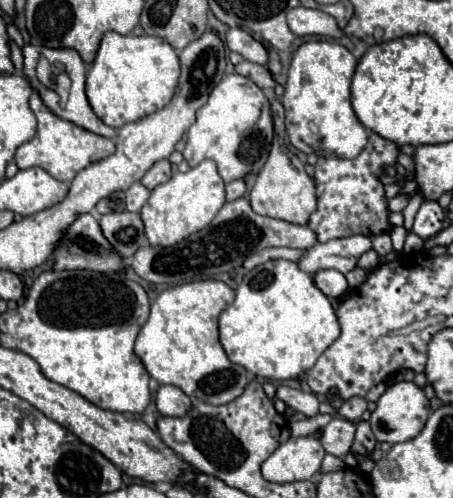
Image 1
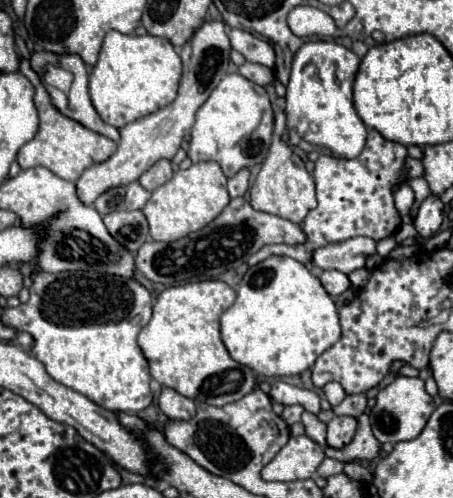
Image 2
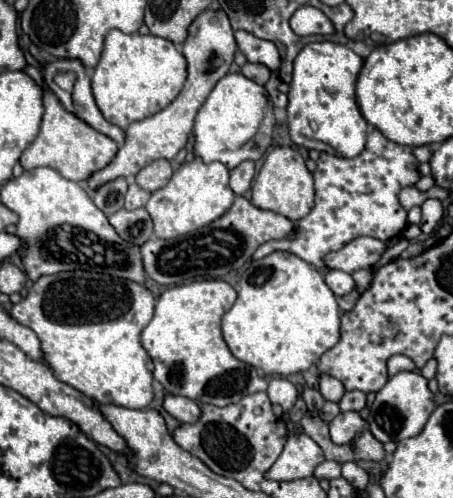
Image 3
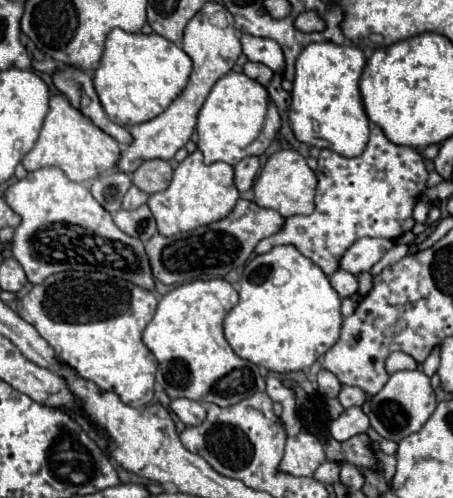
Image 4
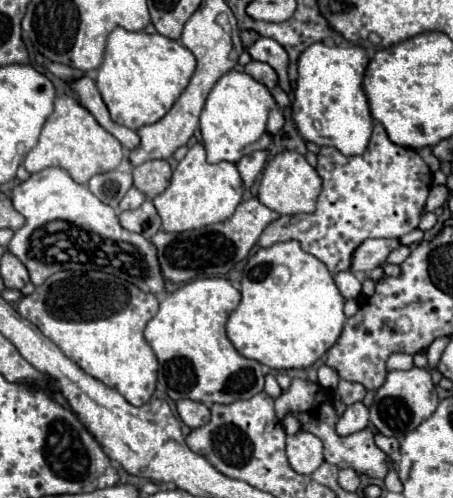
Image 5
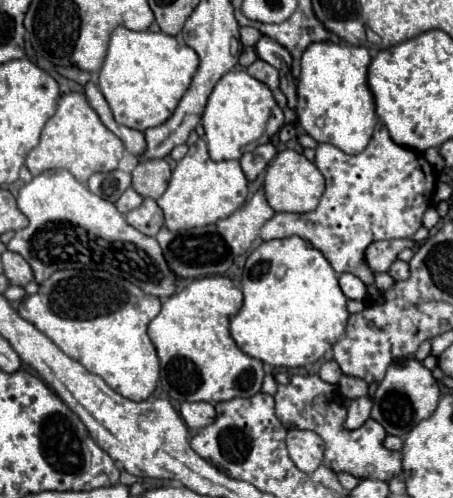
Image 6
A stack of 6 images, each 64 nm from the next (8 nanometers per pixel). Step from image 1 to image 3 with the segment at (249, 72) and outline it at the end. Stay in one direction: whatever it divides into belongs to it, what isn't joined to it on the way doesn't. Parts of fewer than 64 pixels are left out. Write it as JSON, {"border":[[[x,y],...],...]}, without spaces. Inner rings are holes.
{"border":[[[246,62],[246,64],[242,66],[242,74],[244,74],[246,78],[254,80],[256,84],[264,86],[264,84],[268,82],[268,78],[270,78],[272,72],[270,72],[264,64],[250,64],[250,62]]]}

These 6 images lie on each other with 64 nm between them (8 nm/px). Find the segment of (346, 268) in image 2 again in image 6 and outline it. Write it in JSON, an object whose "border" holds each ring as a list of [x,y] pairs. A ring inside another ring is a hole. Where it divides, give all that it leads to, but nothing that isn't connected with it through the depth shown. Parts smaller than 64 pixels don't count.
{"border":[[[378,240],[372,242],[364,252],[364,262],[374,272],[386,272],[396,260],[396,254],[404,248],[412,248],[412,240]]]}

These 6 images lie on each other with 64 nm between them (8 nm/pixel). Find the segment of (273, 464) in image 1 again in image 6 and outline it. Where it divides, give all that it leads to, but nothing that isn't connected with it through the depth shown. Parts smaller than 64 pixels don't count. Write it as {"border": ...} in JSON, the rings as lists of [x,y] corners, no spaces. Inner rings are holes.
{"border":[[[290,430],[286,438],[290,460],[298,470],[312,474],[324,458],[324,442],[310,430]]]}

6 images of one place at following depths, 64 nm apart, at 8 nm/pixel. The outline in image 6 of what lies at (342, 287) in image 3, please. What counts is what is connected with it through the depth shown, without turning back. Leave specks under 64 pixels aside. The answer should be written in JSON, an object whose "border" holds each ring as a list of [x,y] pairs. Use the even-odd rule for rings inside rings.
{"border":[[[344,272],[344,274],[340,274],[338,280],[340,280],[340,288],[346,294],[346,298],[350,298],[350,300],[364,300],[366,298],[366,284],[358,276]]]}

